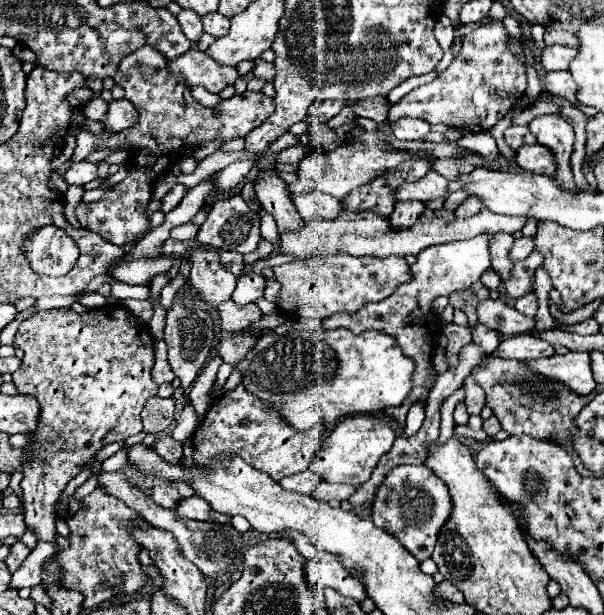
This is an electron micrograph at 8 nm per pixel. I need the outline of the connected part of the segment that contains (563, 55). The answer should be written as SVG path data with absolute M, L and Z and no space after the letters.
M552 45L542 51L542 65L546 71L562 71L568 69L570 61L578 55L576 47L568 45Z

